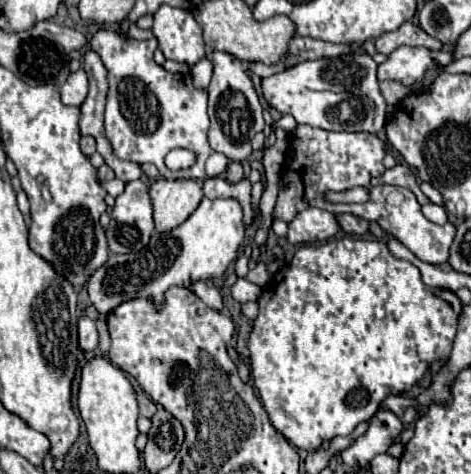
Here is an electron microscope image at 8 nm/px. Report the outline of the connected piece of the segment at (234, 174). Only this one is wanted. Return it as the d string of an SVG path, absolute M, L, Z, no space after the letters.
M231 161L227 167L227 181L229 183L239 183L243 179L243 167L239 161Z

